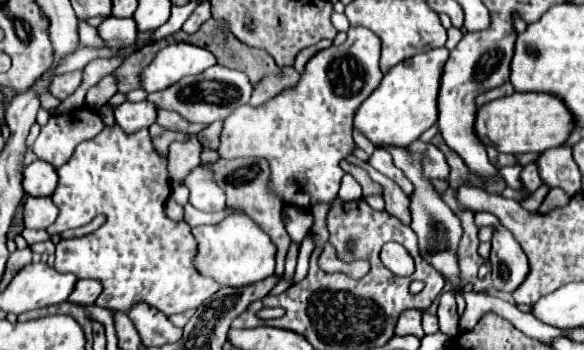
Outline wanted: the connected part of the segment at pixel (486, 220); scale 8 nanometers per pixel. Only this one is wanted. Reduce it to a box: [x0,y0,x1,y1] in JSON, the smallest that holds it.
[475,212,529,294]

